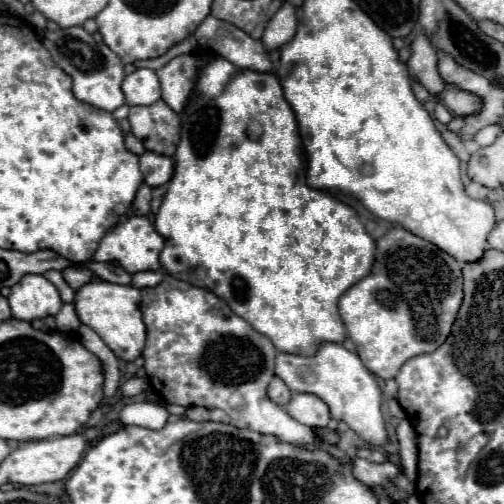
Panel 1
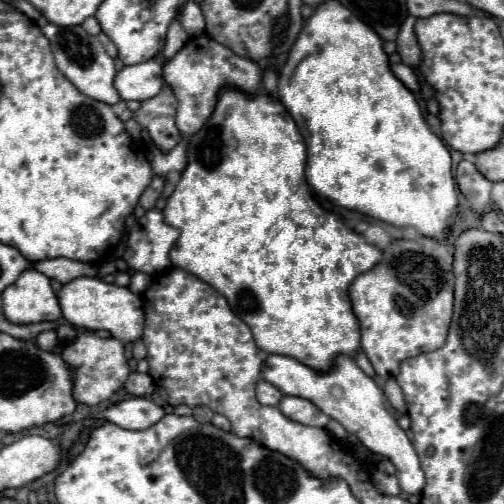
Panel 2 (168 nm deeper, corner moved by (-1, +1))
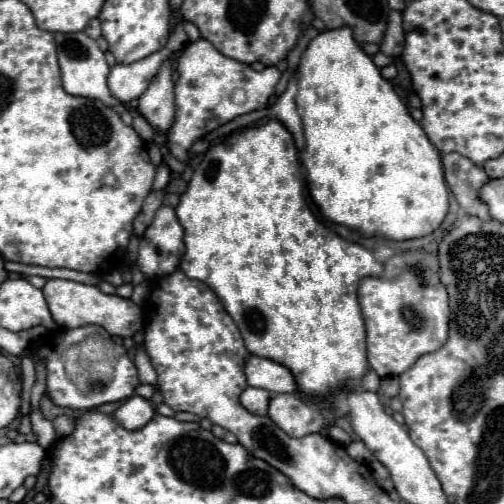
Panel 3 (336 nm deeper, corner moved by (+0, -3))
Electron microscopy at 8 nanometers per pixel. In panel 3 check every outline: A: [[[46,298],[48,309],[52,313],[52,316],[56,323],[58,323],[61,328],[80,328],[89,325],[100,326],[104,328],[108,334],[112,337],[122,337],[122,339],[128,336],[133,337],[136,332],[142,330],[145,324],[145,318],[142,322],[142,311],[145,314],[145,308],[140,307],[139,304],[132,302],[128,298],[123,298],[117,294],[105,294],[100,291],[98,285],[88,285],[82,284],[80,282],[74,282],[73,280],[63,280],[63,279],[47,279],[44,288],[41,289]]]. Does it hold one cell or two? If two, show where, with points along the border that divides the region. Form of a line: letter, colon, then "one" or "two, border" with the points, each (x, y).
A: one

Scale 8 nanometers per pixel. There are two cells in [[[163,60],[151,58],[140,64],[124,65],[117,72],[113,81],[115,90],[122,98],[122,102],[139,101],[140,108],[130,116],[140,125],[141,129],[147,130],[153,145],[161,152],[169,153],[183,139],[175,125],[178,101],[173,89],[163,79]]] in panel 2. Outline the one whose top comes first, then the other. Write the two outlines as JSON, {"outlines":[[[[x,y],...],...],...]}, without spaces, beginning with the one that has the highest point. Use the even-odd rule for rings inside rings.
{"outlines":[[[[151,58],[140,64],[124,65],[113,81],[122,102],[149,100],[163,89],[163,60]]],[[[164,84],[157,96],[140,102],[140,108],[130,116],[147,130],[153,145],[161,152],[169,153],[183,139],[175,125],[178,101],[173,89]]]]}

